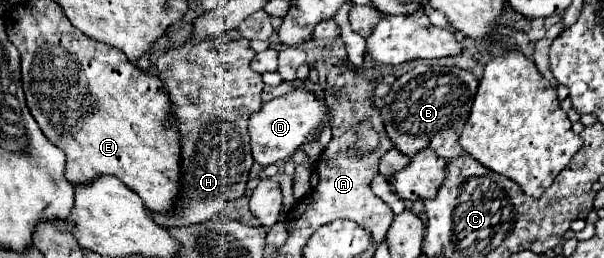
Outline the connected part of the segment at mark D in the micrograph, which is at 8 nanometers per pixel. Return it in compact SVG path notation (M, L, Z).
M292 89L288 95L264 103L262 109L254 113L248 121L254 161L266 167L290 159L290 155L298 147L302 147L304 139L322 125L326 115L328 115L328 107L324 107L324 101L320 101L314 93L308 93L308 89Z

